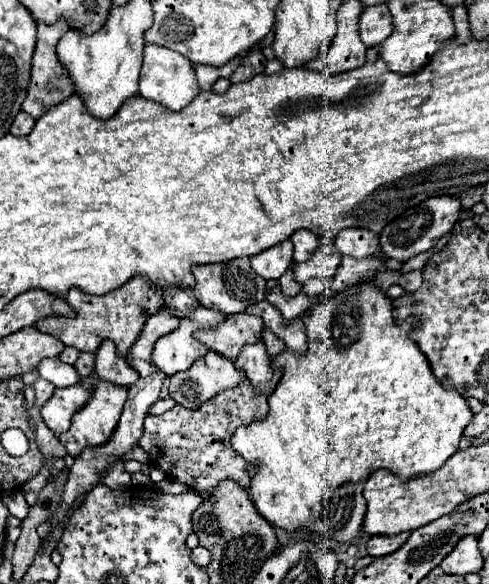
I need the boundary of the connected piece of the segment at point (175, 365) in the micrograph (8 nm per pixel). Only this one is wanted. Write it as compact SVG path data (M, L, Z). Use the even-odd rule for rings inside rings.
M203 306L193 310L191 316L181 318L179 326L173 332L161 336L155 342L153 364L169 376L175 372L183 372L185 368L191 368L191 364L207 352L205 344L193 338L193 330L217 324L217 318L219 314L215 310Z

